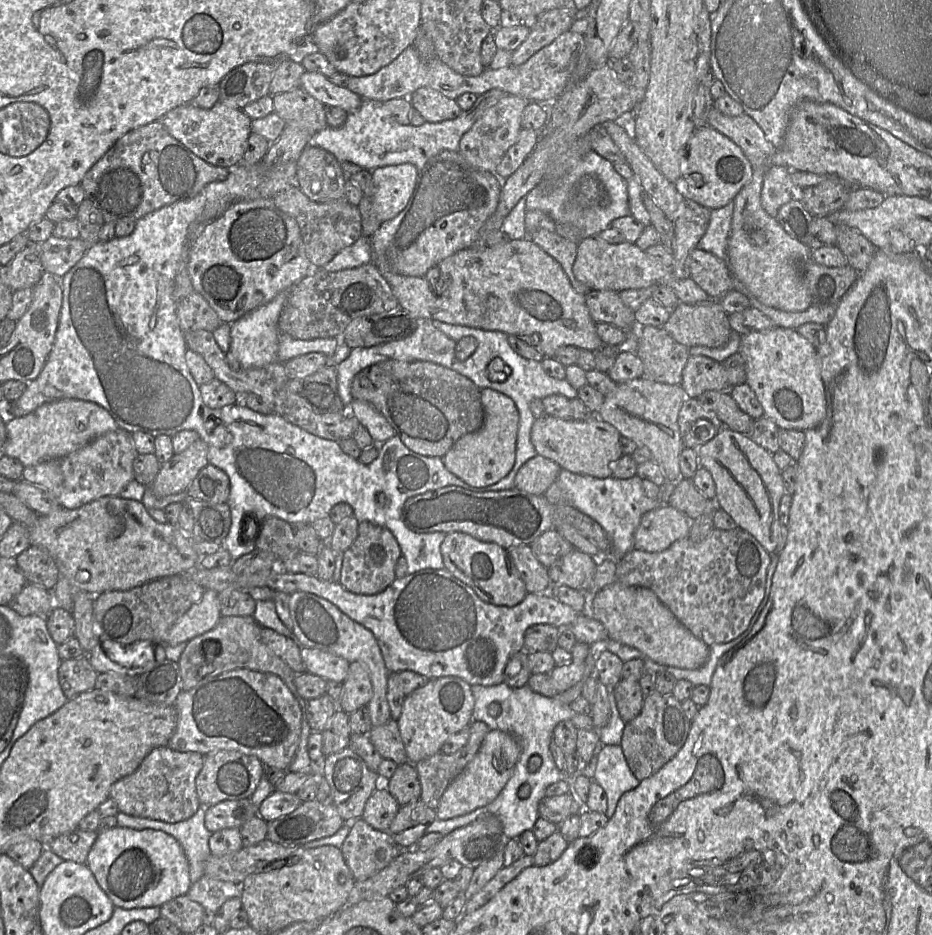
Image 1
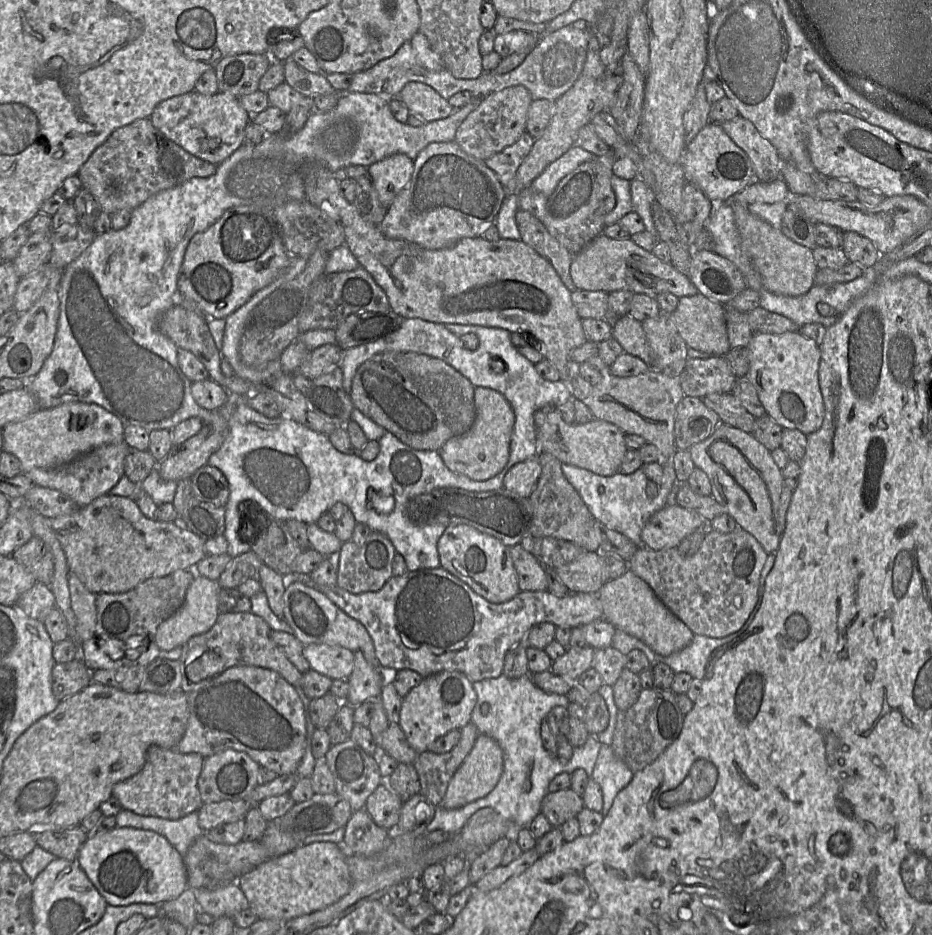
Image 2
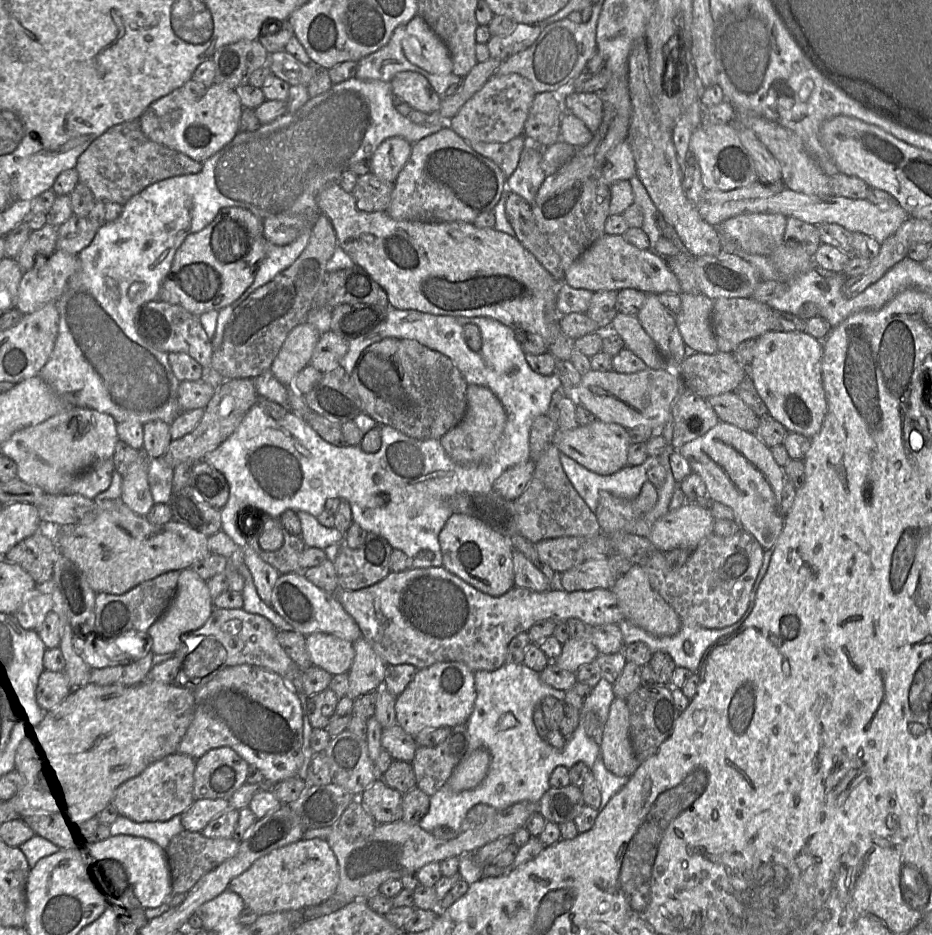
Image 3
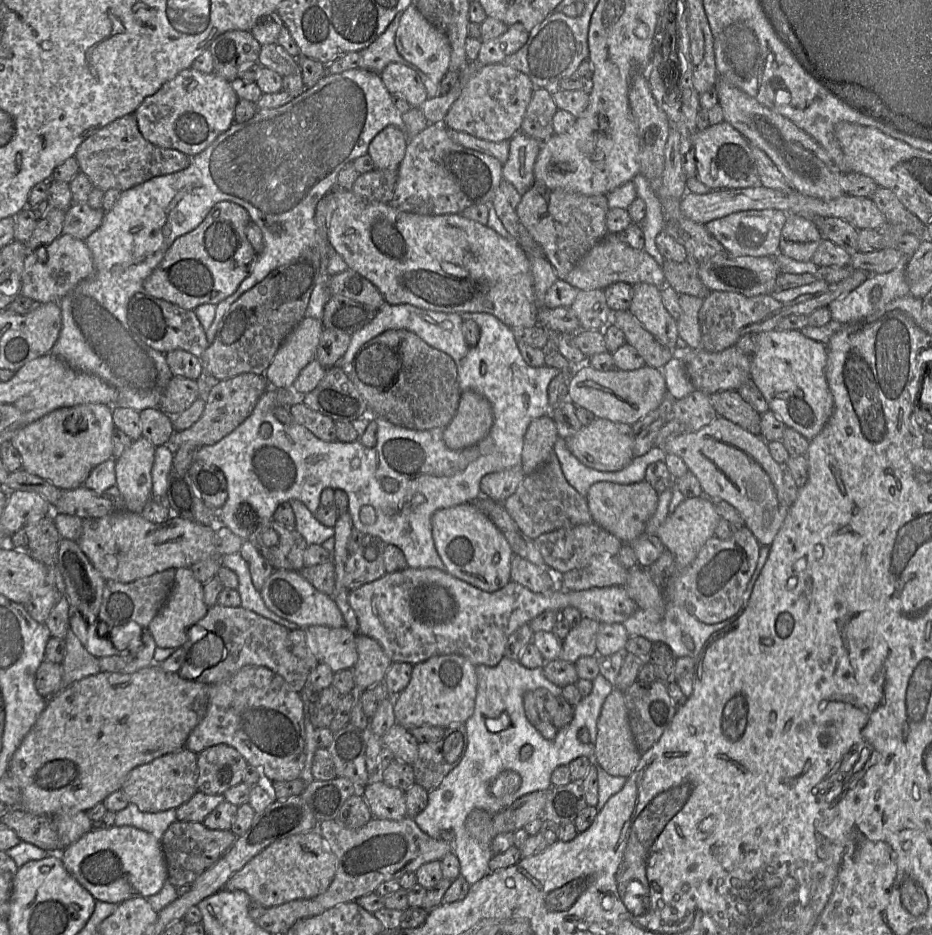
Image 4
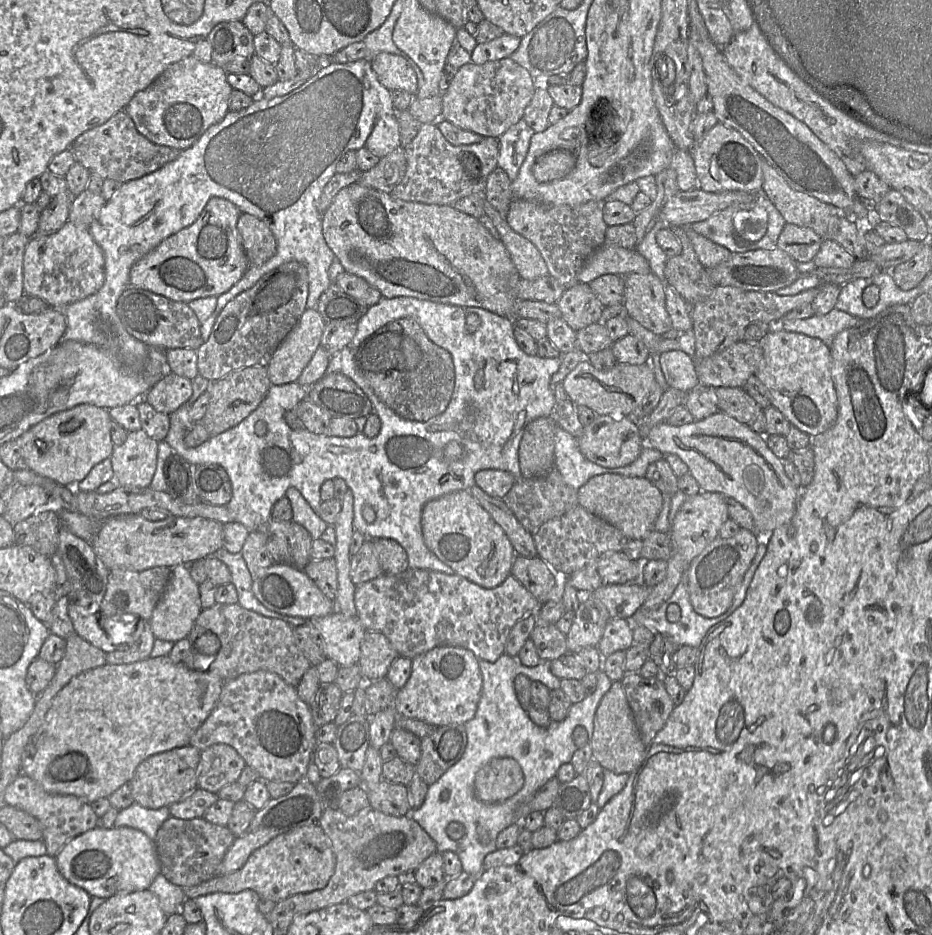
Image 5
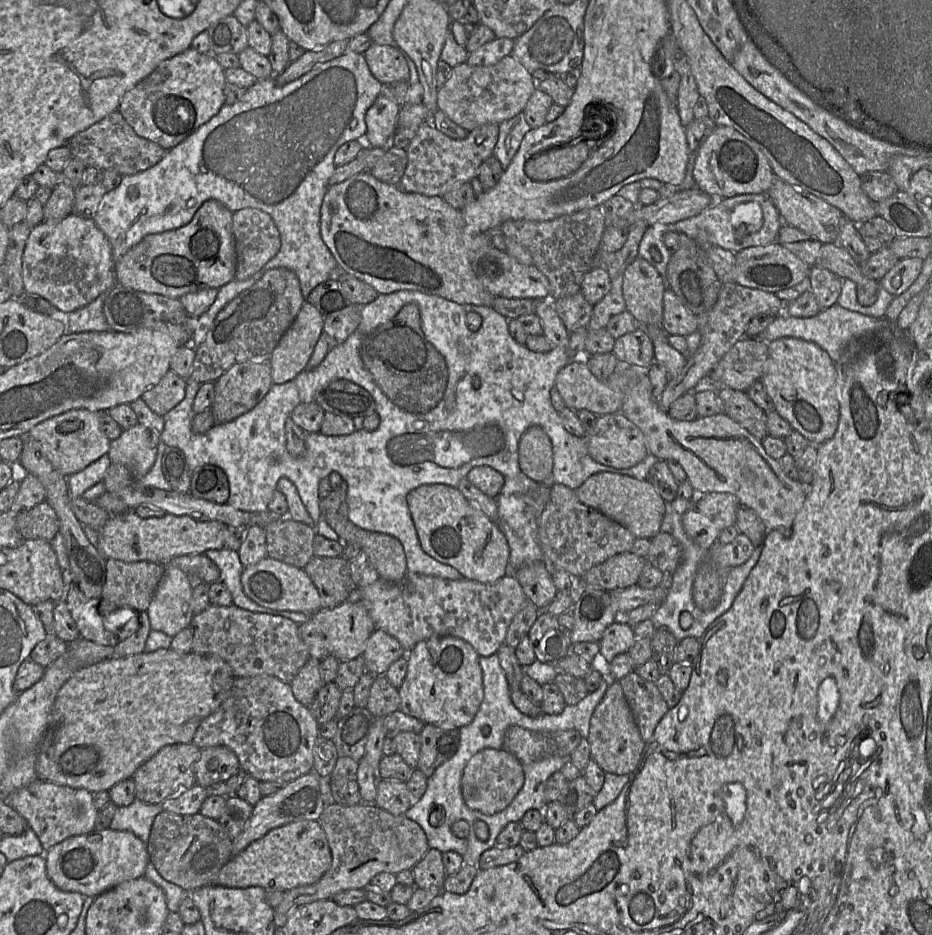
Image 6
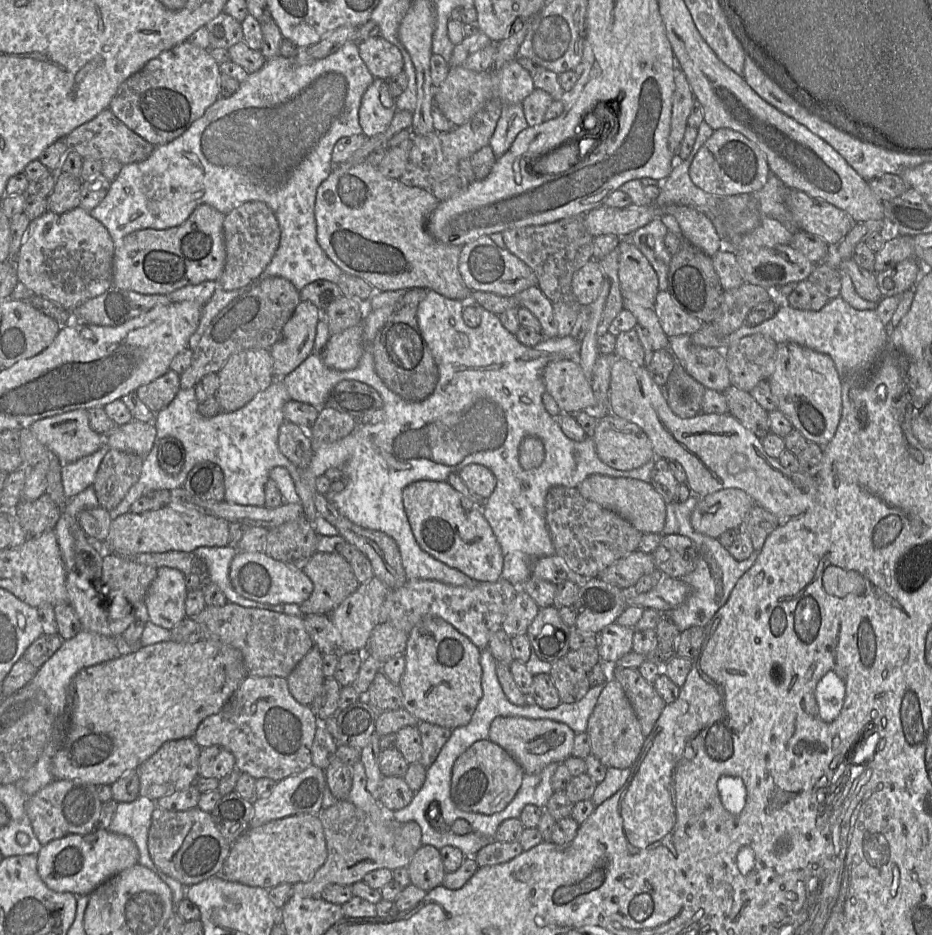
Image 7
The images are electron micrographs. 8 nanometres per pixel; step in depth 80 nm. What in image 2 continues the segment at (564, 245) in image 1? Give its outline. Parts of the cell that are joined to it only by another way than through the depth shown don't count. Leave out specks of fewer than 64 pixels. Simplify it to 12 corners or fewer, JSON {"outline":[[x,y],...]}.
{"outline":[[530,212],[515,218],[520,240],[551,263],[571,292],[574,256]]}

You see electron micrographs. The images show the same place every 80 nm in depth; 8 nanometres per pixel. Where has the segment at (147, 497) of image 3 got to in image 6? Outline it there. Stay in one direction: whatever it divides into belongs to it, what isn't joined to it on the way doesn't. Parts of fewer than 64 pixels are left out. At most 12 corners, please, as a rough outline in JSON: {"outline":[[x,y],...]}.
{"outline":[[140,423],[110,442],[134,481],[153,466],[160,433]]}

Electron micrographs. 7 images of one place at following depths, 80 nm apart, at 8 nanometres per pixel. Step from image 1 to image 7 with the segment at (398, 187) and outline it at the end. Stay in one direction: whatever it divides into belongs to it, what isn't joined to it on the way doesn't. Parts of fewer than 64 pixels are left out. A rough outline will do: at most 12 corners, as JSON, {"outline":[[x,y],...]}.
{"outline":[[387,80],[364,93],[359,123],[365,137],[387,129],[397,111]]}

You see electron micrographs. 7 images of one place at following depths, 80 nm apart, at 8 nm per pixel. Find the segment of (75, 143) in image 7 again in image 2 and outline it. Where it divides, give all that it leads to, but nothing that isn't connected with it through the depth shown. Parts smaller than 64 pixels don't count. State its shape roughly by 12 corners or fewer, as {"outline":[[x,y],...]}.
{"outline":[[149,118],[112,132],[77,176],[102,211],[132,211],[217,165]]}

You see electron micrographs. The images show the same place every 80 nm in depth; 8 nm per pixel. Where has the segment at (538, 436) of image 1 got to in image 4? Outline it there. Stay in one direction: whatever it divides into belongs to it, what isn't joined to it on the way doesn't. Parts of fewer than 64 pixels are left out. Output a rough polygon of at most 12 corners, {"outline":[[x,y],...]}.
{"outline":[[595,417],[566,438],[584,465],[618,471],[634,458],[630,424]]}

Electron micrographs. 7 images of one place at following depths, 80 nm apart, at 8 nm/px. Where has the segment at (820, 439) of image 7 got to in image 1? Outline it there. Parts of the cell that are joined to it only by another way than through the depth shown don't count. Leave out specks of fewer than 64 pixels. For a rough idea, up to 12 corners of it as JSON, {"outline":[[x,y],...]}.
{"outline":[[794,328],[742,335],[746,383],[780,429],[826,417],[817,347]]}

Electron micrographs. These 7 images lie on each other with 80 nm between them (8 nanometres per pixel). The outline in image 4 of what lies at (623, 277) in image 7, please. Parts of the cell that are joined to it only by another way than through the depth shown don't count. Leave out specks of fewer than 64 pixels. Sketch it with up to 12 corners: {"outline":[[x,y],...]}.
{"outline":[[632,286],[628,311],[673,350],[677,321],[665,308],[660,287]]}

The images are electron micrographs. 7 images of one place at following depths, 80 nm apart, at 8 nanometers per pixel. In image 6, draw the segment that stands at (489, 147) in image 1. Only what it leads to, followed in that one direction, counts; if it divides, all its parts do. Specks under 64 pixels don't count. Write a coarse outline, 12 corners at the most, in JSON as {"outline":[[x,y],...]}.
{"outline":[[511,54],[461,63],[437,107],[470,132],[521,113],[535,77]]}

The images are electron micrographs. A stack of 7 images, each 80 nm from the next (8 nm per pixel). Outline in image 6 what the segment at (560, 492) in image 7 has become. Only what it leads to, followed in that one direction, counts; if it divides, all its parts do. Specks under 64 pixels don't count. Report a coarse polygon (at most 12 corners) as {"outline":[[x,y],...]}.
{"outline":[[550,486],[538,519],[545,563],[582,577],[636,536]]}

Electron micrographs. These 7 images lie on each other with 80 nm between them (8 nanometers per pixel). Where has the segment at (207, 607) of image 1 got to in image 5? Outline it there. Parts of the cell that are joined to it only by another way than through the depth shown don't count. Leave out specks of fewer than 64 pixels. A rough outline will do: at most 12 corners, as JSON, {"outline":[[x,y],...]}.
{"outline":[[177,565],[149,620],[155,639],[186,638],[202,611]]}

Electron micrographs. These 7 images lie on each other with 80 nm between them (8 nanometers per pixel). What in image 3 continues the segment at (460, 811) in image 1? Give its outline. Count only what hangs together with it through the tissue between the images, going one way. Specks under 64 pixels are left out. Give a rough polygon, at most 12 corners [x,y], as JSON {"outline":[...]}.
{"outline":[[483,748],[464,755],[448,779],[454,792],[476,788],[490,761]]}

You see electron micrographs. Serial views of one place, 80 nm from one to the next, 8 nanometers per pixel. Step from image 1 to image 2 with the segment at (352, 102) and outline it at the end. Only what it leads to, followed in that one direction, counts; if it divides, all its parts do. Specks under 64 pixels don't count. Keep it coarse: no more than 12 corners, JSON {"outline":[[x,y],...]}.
{"outline":[[292,58],[283,61],[285,82],[314,98],[337,92],[325,73]]}

